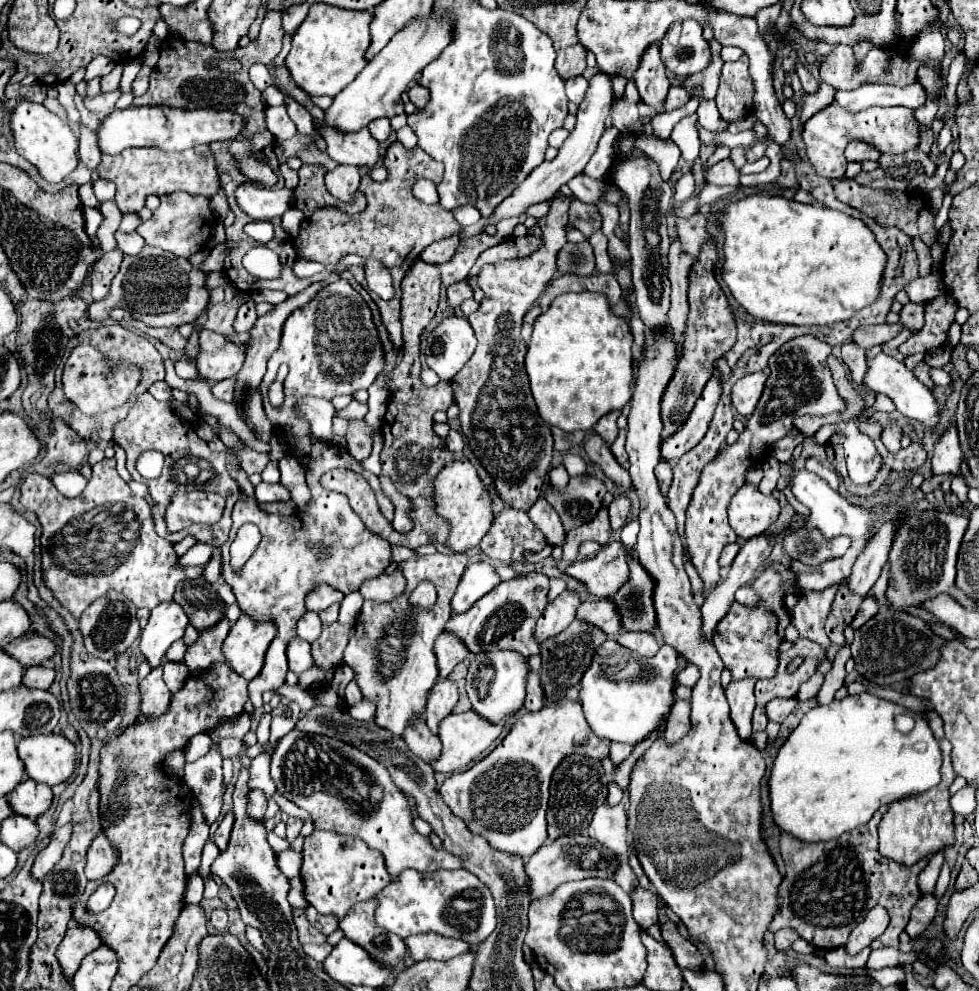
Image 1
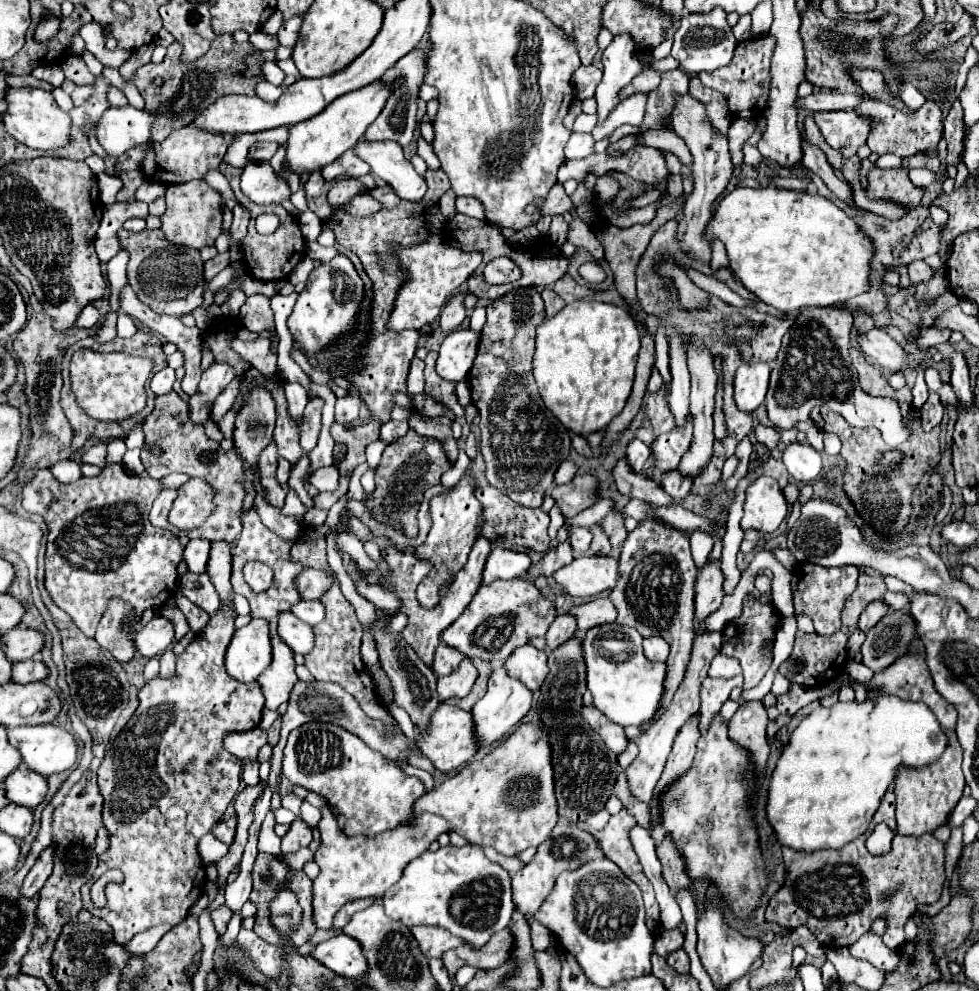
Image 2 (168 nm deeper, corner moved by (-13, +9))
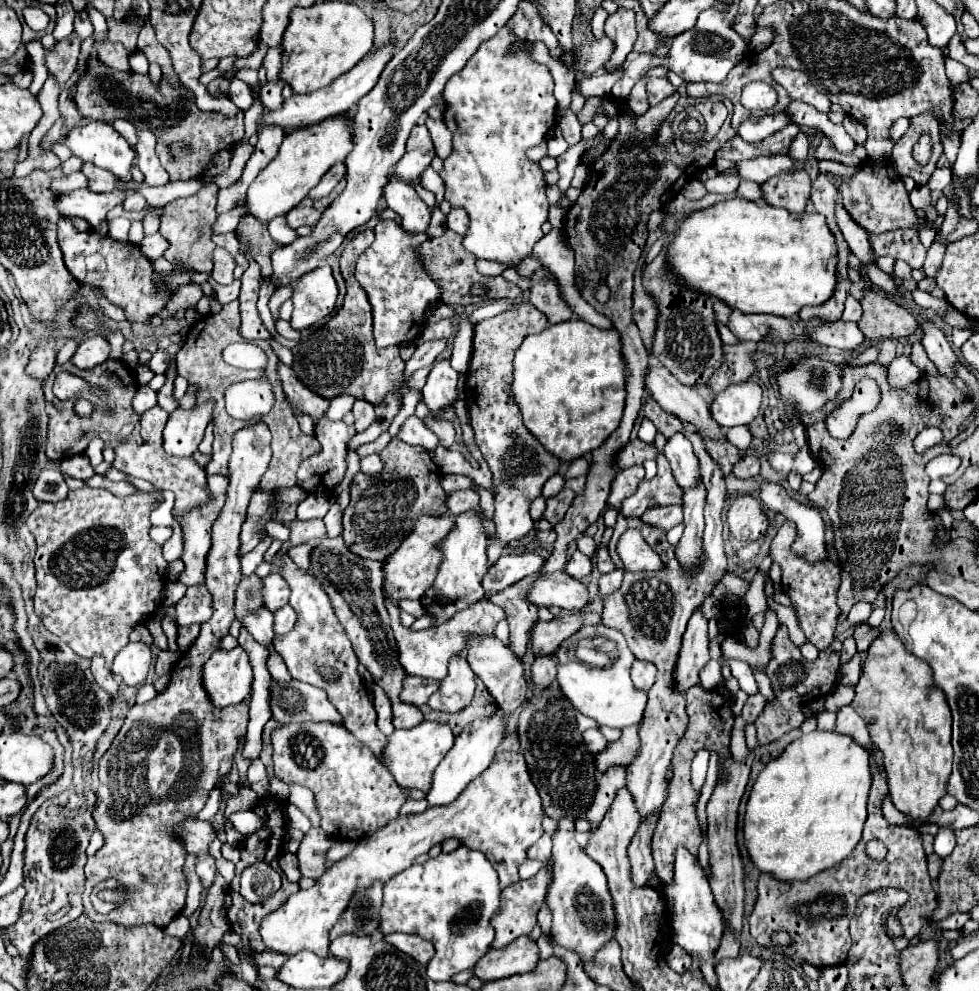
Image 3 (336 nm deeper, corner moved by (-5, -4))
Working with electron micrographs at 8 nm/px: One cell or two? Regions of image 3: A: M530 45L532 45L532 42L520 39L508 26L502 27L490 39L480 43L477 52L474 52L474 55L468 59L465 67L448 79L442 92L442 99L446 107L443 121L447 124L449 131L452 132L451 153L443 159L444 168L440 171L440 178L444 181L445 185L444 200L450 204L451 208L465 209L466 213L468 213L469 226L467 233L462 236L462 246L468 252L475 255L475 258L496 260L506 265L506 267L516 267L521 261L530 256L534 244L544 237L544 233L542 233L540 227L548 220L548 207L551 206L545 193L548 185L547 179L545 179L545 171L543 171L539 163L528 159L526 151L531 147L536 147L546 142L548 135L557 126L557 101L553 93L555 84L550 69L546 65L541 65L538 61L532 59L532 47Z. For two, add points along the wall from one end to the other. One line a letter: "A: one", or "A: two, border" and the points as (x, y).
A: one

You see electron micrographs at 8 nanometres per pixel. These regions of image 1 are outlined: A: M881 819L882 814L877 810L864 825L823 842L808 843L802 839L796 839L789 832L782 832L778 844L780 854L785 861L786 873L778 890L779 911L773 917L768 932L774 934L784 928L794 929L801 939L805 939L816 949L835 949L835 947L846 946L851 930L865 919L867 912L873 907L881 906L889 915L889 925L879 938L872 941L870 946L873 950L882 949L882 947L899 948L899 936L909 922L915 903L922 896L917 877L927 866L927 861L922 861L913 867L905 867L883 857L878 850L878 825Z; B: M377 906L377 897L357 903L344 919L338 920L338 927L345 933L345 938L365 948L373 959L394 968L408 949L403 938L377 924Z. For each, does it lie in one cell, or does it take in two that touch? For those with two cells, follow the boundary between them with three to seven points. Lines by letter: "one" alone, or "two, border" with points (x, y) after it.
A: one
B: one

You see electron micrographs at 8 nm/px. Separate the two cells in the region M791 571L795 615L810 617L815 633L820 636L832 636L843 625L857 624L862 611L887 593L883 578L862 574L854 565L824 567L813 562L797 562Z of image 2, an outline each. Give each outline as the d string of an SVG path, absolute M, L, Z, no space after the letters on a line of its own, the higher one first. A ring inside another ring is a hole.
M797 562L792 571L792 590L795 615L810 617L815 633L832 636L843 626L841 612L848 596L854 592L860 572L857 566L824 567L813 562Z
M859 574L854 592L848 596L841 612L841 622L844 626L857 624L862 611L870 603L883 599L887 593L887 586L883 578Z

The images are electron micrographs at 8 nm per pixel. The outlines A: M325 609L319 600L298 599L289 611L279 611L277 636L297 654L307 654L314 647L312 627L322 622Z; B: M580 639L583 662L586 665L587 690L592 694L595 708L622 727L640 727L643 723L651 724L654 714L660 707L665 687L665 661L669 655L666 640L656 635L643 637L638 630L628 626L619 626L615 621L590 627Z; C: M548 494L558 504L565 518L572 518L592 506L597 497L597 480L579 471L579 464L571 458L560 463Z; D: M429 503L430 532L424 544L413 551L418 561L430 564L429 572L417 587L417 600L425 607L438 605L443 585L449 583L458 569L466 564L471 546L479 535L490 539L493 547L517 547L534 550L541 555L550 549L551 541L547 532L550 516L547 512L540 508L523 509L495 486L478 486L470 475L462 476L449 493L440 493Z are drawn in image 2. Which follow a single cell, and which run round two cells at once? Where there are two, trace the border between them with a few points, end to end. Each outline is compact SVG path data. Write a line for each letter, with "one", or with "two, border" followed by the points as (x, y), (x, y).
A: two, border (288, 611), (301, 619), (313, 626)
B: two, border (643, 637), (641, 644), (642, 653), (651, 661), (661, 661), (664, 663)
C: two, border (579, 471), (565, 483), (553, 485)
D: two, border (477, 485), (473, 490), (473, 496), (481, 504), (481, 534)

